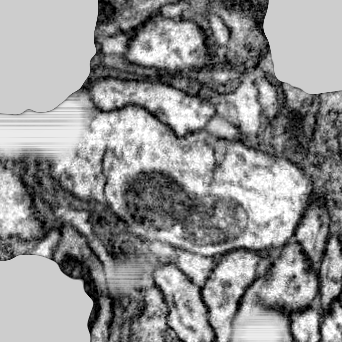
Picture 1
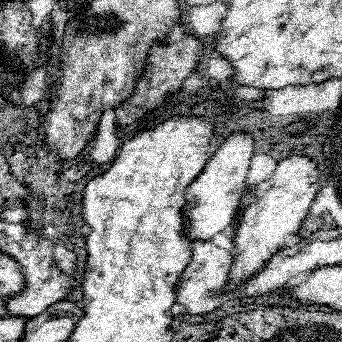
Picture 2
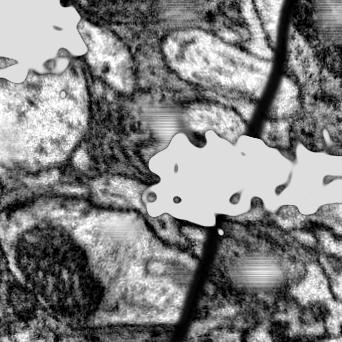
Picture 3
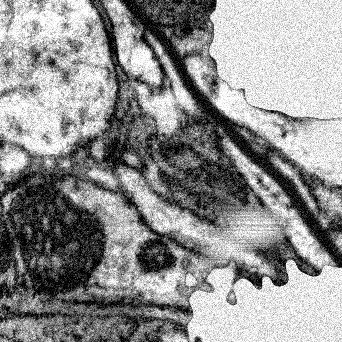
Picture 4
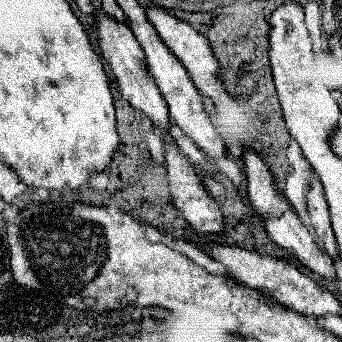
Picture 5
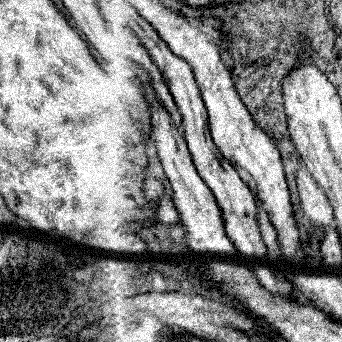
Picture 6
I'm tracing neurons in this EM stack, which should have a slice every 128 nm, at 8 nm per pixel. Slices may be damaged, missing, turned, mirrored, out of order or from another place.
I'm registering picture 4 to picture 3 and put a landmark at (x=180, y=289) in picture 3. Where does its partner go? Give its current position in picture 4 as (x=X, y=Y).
(x=148, y=271)

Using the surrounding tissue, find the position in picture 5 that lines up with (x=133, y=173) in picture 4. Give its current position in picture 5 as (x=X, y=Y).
(x=126, y=184)

